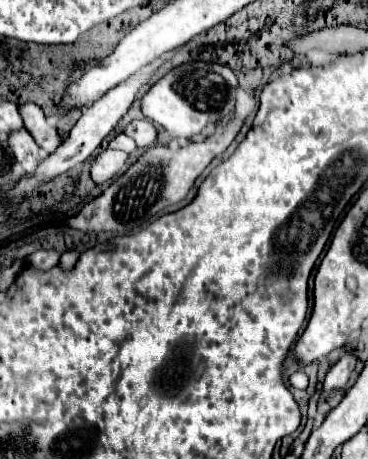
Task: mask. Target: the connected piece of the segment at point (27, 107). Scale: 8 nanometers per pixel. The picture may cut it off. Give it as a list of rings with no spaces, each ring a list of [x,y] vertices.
[[[23,104],[23,106],[19,106],[19,112],[21,112],[21,116],[23,116],[23,122],[25,122],[27,132],[35,138],[35,142],[37,142],[45,152],[51,154],[53,148],[57,150],[57,146],[61,146],[63,140],[61,140],[57,128],[53,126],[51,120],[45,118],[43,110],[41,110],[37,104]]]

